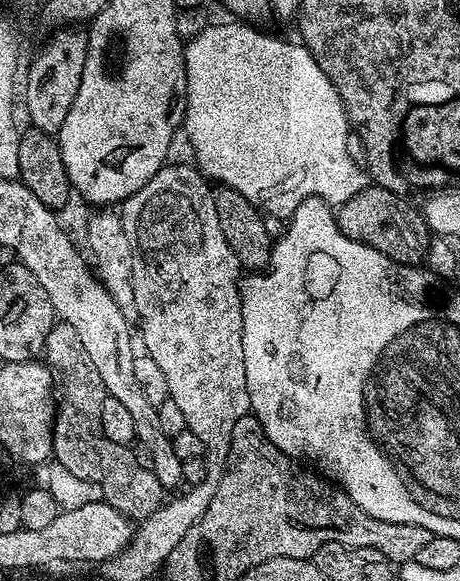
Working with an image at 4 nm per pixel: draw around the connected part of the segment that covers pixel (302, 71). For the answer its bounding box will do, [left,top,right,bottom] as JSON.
[183,20,369,220]

